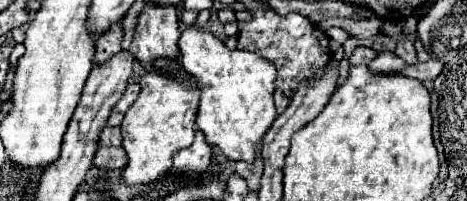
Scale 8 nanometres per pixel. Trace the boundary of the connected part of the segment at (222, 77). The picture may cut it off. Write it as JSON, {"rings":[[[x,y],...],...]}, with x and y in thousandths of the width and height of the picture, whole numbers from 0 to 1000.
{"rings":[[[400,134],[383,184],[388,333],[422,393],[430,443],[422,622],[439,662],[443,711],[469,731],[469,751],[495,801],[546,801],[546,731],[593,592],[585,453],[589,453],[589,323],[572,313],[537,254],[486,244],[456,164]]]}

